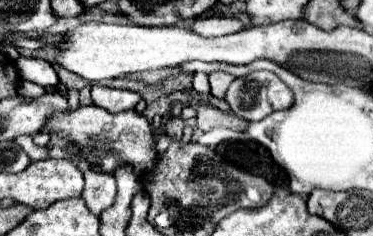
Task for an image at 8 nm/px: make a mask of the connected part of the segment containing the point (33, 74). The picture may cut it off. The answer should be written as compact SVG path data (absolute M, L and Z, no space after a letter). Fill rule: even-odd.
M18 57L16 59L16 67L18 73L24 81L42 85L46 89L52 89L58 85L58 75L52 69L52 65L44 59L26 59L26 57Z

